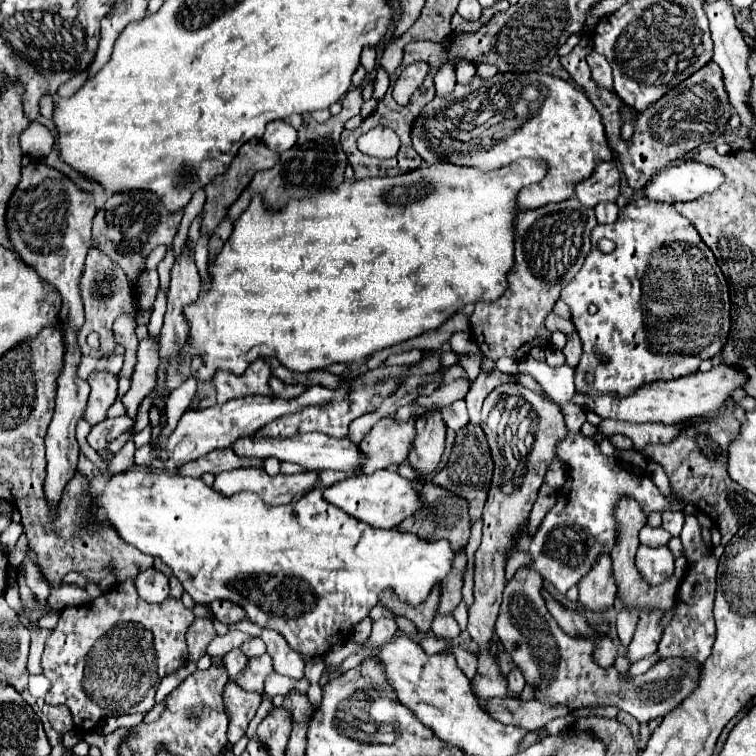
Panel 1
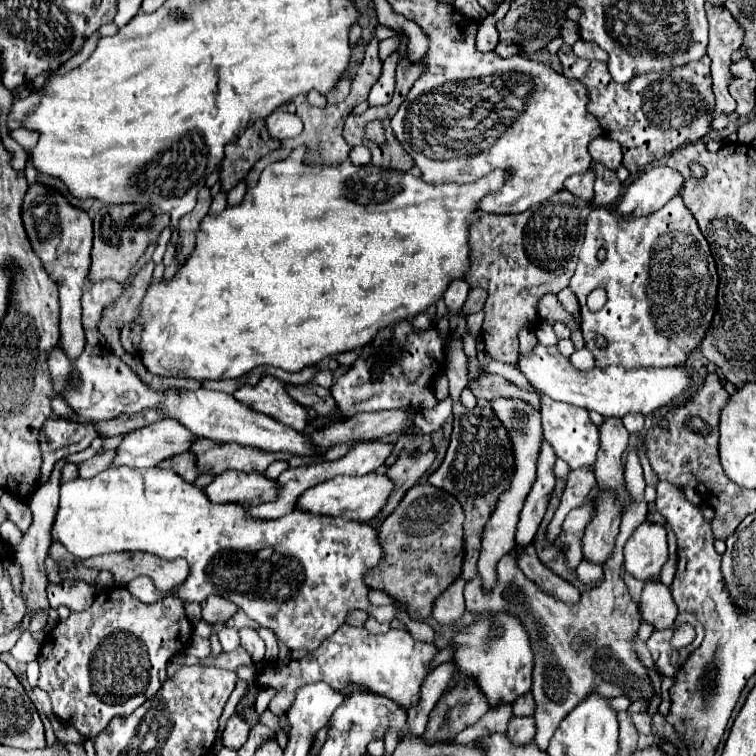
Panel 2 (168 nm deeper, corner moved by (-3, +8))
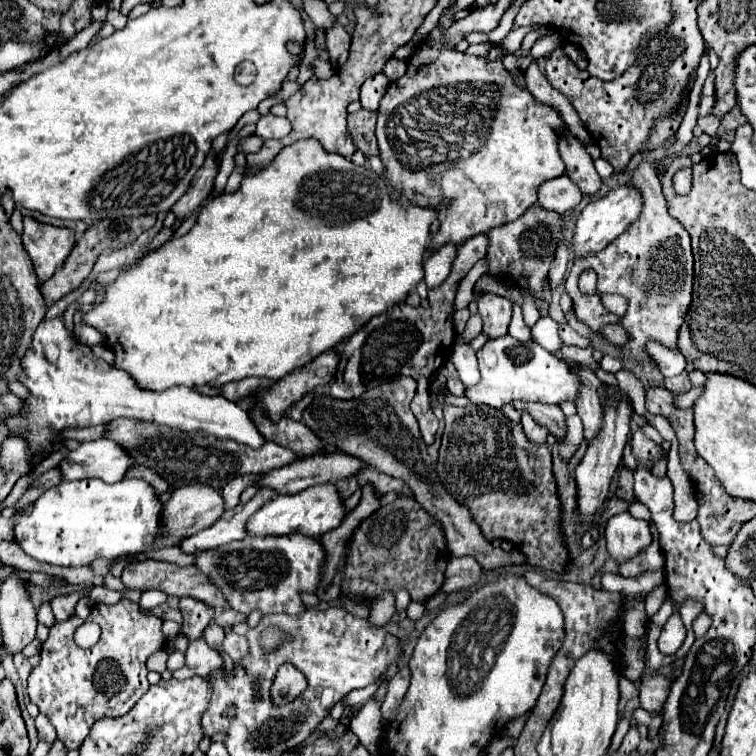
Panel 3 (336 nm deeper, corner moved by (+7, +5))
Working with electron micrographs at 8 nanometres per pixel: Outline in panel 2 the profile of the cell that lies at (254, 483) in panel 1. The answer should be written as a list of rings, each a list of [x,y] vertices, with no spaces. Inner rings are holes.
[[[224,471],[222,475],[214,477],[214,481],[208,483],[202,491],[212,503],[238,503],[242,507],[252,507],[264,501],[272,501],[278,487],[262,473]]]

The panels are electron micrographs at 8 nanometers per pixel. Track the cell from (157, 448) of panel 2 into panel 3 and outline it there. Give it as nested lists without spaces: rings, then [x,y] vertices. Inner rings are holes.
[[[110,438],[84,442],[78,450],[72,450],[66,460],[60,462],[64,480],[100,478],[104,482],[118,482],[124,478],[134,458],[114,444]]]

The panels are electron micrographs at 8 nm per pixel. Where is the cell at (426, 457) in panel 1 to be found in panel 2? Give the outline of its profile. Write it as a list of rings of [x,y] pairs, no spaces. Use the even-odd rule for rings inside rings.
[[[430,449],[428,453],[416,453],[416,457],[410,457],[408,453],[400,453],[400,459],[396,459],[396,463],[390,465],[386,471],[386,477],[394,483],[394,491],[388,503],[384,505],[384,509],[374,519],[370,519],[368,525],[378,529],[382,521],[392,513],[392,509],[396,509],[396,505],[402,501],[406,491],[414,487],[418,479],[428,471],[432,461],[434,461],[434,449]]]

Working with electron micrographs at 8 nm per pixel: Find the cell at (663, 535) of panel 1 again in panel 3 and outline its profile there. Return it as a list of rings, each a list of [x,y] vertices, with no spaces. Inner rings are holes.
[[[623,460],[620,465],[622,466],[622,471],[619,475],[616,495],[625,500],[628,504],[631,504],[636,501],[632,490],[634,483],[633,473],[627,469],[627,465]]]

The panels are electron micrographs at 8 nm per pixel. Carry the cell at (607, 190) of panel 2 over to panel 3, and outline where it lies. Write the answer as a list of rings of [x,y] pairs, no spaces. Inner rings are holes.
[[[564,132],[560,138],[560,156],[568,168],[566,176],[582,190],[584,196],[594,196],[602,186],[602,178],[582,142],[570,132]]]

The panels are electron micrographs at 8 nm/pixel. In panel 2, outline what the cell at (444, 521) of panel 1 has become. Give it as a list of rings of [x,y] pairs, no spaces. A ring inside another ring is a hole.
[[[414,485],[400,505],[384,519],[378,535],[384,559],[364,575],[370,589],[388,593],[394,601],[408,603],[414,619],[428,619],[436,597],[462,573],[464,513],[460,503],[432,485]]]

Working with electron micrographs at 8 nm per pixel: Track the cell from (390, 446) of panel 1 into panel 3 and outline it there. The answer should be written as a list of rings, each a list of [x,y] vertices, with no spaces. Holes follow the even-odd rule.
[[[260,488],[258,494],[246,502],[238,504],[232,510],[226,510],[218,522],[214,522],[210,528],[192,534],[182,542],[182,550],[186,554],[198,552],[198,550],[208,550],[208,548],[218,548],[222,544],[242,540],[246,538],[246,520],[260,508],[262,504],[274,500],[278,492],[270,492],[270,488]]]

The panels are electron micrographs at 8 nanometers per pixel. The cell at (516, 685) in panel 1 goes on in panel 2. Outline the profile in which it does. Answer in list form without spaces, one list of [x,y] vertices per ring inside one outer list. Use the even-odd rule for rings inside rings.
[[[504,705],[498,711],[488,711],[478,723],[474,723],[472,727],[466,727],[462,733],[458,733],[456,741],[458,743],[470,743],[474,739],[486,737],[488,733],[490,735],[492,733],[506,733],[510,719],[512,719],[512,707],[510,705]]]

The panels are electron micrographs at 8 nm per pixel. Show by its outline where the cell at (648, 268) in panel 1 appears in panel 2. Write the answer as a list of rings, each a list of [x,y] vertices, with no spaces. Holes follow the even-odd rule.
[[[672,197],[662,209],[648,217],[638,217],[632,221],[618,219],[610,207],[594,209],[586,221],[584,245],[580,249],[580,259],[574,277],[570,279],[570,289],[580,301],[582,333],[586,347],[594,353],[598,367],[620,365],[624,369],[634,367],[678,367],[682,365],[692,349],[698,347],[700,337],[708,331],[708,323],[716,311],[716,265],[708,249],[708,241],[700,233],[696,219],[688,213],[680,197]],[[598,249],[606,249],[606,261],[598,263]],[[604,287],[608,293],[608,303],[600,311],[590,311],[586,307],[586,297],[590,291]],[[596,335],[602,335],[608,345],[600,349],[596,345]]]

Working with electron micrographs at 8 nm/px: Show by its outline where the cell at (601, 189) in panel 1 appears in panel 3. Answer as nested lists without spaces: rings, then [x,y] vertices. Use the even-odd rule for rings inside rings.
[[[558,176],[558,178],[546,180],[538,188],[538,204],[542,204],[542,208],[546,208],[546,210],[564,214],[564,212],[576,208],[580,204],[580,200],[582,200],[582,194],[568,176]]]

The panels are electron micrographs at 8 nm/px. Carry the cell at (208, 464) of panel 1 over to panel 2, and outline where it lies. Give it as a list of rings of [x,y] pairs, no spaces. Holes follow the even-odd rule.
[[[192,453],[174,455],[168,461],[162,461],[160,467],[168,467],[168,469],[176,471],[184,481],[190,481],[190,483],[200,475],[198,465],[196,465],[196,457],[192,457]]]

